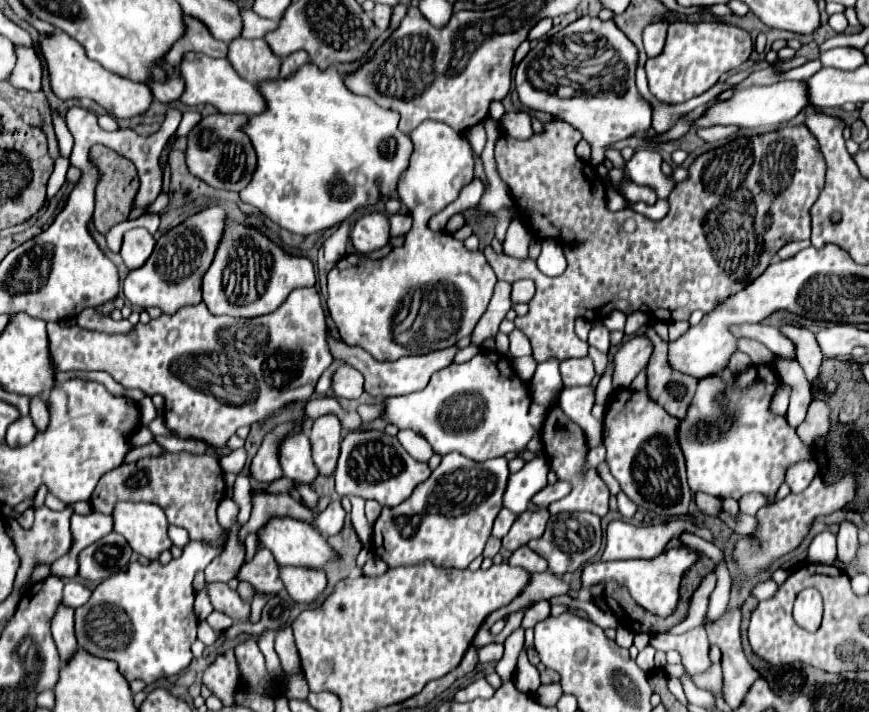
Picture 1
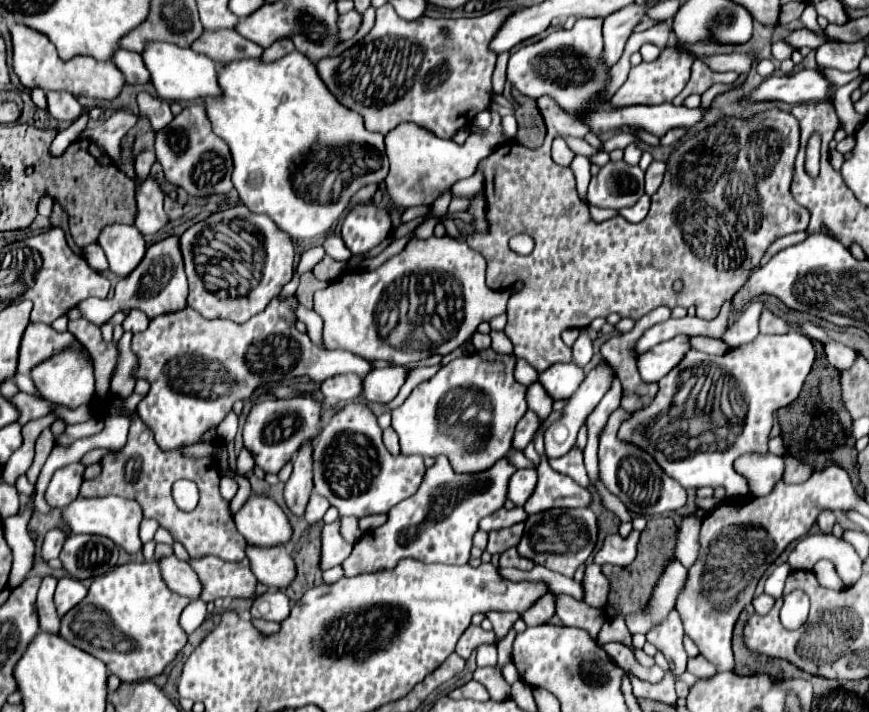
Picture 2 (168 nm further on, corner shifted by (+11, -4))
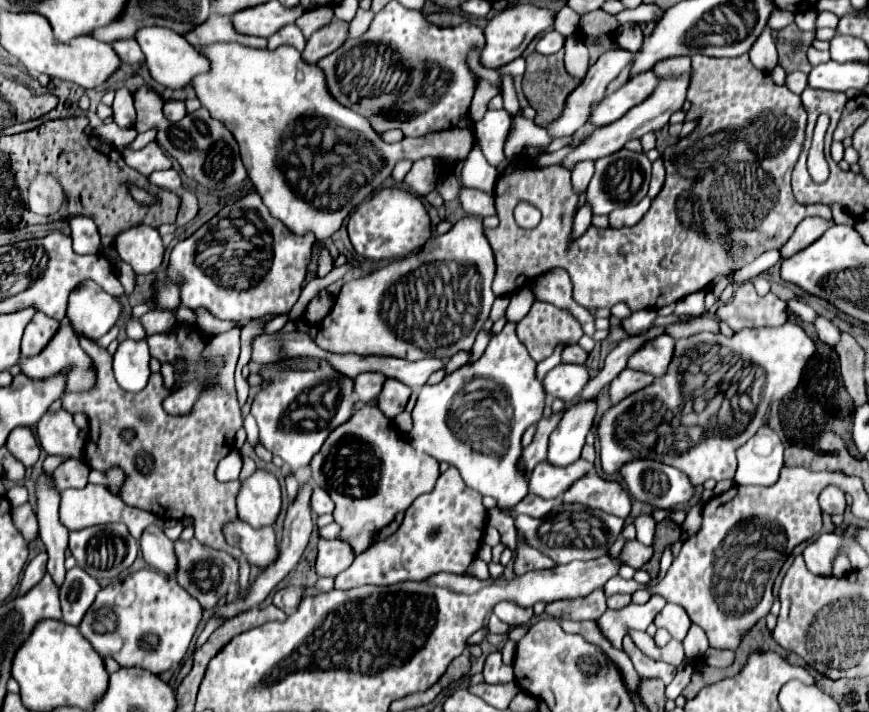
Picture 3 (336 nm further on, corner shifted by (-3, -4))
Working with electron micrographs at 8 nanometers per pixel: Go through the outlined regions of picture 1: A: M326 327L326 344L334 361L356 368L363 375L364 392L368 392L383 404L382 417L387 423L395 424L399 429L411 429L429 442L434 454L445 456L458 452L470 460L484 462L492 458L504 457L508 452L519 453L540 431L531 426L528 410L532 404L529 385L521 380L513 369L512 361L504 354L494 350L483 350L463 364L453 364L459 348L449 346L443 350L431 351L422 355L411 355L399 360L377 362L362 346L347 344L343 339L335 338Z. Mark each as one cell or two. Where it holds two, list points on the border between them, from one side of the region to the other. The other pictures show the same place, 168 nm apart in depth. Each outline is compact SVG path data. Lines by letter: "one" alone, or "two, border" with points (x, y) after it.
A: two, border (452, 363), (437, 371), (422, 389), (401, 395), (392, 395), (380, 401)

